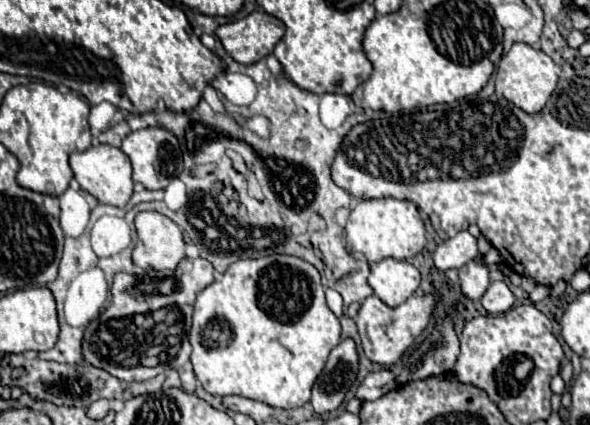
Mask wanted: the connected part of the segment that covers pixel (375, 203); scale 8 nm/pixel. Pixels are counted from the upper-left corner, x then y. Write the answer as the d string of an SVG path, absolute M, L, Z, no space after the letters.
M371 198L359 200L351 210L347 220L347 248L353 252L361 252L367 262L379 262L381 258L401 258L407 260L419 254L425 248L425 224L419 218L419 210L409 200L395 198Z

